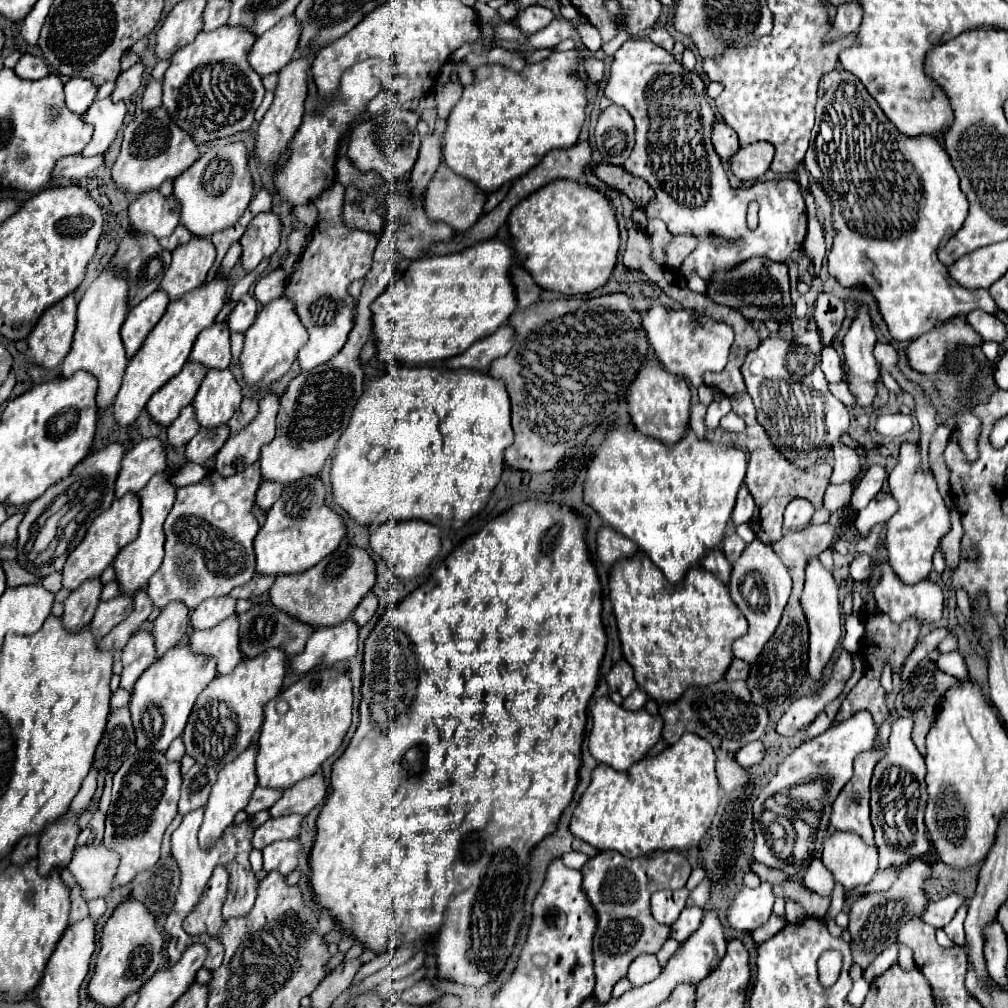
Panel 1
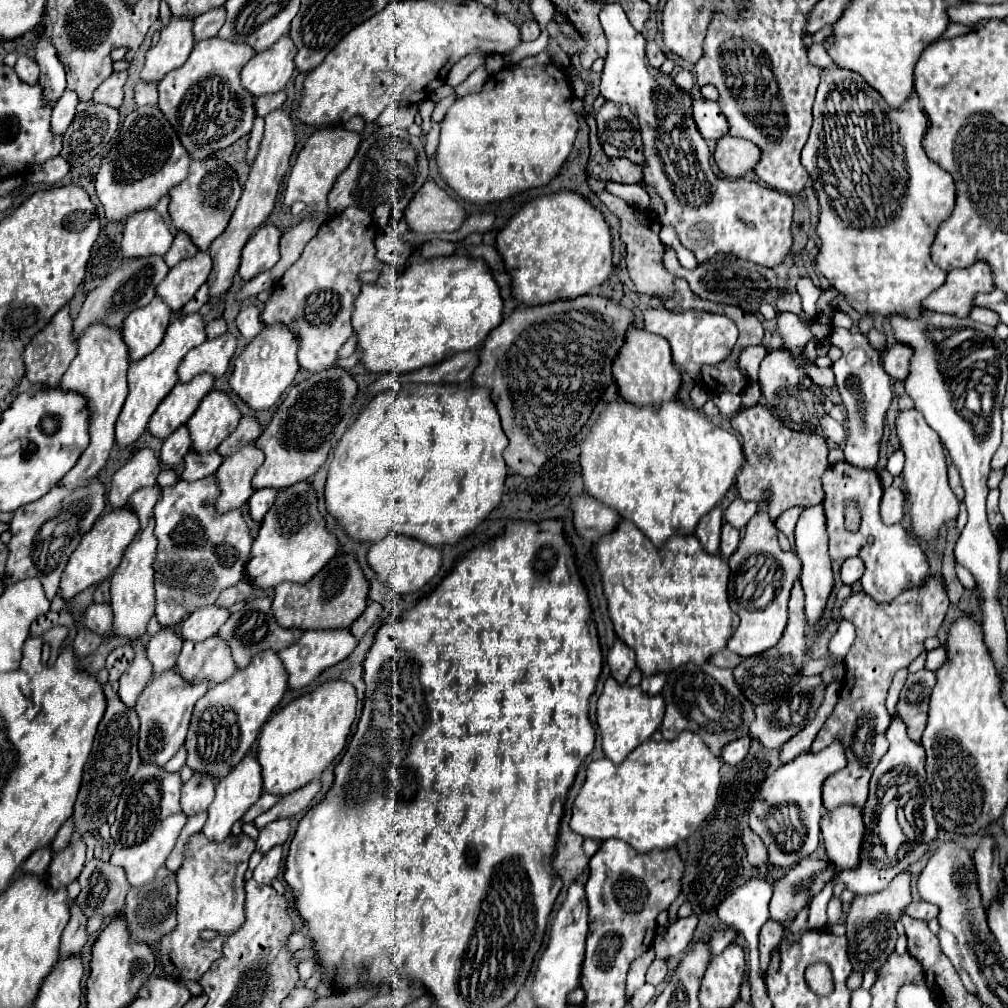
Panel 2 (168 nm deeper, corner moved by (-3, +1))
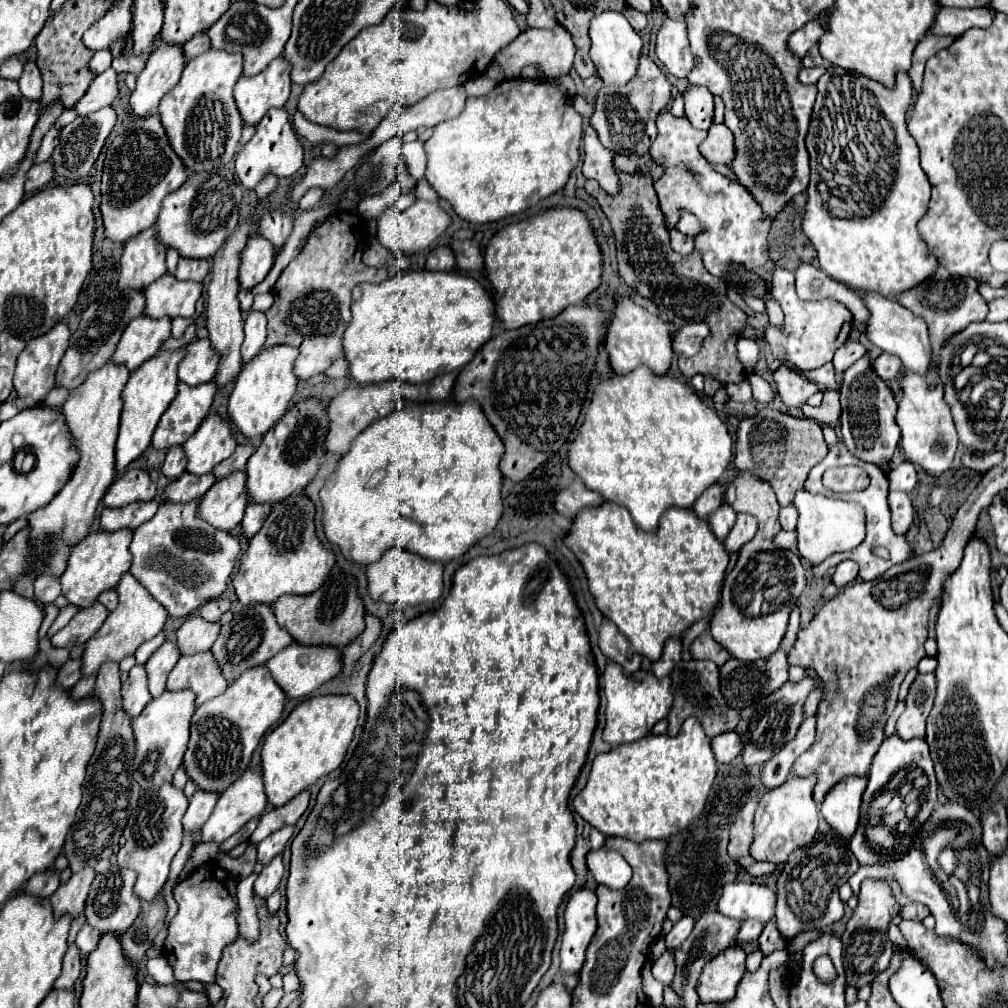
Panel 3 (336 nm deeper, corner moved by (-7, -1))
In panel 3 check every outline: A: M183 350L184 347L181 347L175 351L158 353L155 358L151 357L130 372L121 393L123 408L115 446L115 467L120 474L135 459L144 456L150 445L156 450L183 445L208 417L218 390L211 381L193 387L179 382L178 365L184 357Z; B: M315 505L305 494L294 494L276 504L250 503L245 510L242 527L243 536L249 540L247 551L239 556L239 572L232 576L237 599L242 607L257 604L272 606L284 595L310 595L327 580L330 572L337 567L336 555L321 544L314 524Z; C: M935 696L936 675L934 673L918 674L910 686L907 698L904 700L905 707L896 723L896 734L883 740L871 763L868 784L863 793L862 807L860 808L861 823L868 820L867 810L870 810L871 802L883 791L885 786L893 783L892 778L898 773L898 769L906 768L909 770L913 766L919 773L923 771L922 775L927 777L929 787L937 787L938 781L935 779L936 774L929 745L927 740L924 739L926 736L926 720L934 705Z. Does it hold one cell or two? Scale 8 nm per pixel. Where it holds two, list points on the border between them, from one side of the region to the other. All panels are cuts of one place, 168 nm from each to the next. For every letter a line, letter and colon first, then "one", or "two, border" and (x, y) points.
A: two, border (178, 381), (176, 383), (177, 392), (160, 416), (151, 436), (151, 444)
B: two, border (273, 505), (260, 528), (249, 540)
C: two, border (896, 733), (905, 740), (916, 737), (923, 738)

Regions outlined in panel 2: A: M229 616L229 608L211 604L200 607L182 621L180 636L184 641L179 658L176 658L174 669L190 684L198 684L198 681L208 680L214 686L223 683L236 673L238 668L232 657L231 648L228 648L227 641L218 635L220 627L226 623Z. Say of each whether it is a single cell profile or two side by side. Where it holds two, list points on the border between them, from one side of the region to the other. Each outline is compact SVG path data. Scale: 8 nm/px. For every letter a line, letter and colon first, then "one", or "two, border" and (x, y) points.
A: two, border (217, 634), (215, 633), (203, 640), (184, 640)

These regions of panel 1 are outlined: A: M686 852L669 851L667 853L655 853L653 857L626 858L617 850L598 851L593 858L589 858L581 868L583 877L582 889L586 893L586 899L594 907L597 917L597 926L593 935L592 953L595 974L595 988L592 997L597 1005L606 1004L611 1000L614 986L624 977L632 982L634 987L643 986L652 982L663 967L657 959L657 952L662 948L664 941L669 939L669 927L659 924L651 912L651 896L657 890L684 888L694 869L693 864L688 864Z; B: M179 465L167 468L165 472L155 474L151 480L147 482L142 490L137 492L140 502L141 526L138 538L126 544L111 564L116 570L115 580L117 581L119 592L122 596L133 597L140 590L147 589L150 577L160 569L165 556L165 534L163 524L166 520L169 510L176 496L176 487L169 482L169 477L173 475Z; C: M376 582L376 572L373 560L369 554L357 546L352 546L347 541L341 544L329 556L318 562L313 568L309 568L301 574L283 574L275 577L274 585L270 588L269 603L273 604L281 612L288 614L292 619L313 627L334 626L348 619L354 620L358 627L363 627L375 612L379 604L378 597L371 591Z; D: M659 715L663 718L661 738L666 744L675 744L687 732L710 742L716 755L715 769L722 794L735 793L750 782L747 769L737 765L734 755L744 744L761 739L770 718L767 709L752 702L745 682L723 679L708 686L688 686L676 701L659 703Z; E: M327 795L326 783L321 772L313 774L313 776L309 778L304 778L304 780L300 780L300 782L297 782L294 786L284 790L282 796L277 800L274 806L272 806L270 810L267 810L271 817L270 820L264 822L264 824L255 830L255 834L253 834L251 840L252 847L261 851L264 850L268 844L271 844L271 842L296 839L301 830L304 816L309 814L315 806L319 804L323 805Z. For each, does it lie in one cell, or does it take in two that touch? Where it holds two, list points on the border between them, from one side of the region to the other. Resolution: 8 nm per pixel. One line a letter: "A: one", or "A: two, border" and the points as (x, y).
A: two, border (655, 955), (641, 953), (629, 965), (626, 972), (627, 976)
B: one
C: two, border (371, 591), (353, 609), (351, 618)
D: one
E: two, border (271, 817), (278, 817), (287, 813), (299, 813), (303, 817)

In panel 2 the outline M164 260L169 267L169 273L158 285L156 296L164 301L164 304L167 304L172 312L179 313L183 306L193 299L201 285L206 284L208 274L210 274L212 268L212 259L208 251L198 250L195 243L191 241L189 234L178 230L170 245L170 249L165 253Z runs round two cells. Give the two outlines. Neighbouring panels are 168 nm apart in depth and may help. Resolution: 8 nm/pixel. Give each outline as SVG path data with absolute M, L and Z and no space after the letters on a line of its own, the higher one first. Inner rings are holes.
M178 230L170 245L170 249L165 253L164 260L168 267L171 268L174 265L178 265L182 259L194 257L197 251L198 247L191 241L191 236Z
M198 250L194 257L182 259L178 265L169 268L167 277L160 282L156 296L167 304L172 312L180 312L193 299L201 285L206 284L212 268L208 251Z

